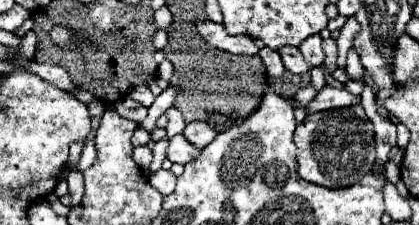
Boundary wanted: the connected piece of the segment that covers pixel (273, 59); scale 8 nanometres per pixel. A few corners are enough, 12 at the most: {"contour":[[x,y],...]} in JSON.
{"contour":[[262,47],[258,55],[268,77],[280,77],[284,65],[278,51]]}

